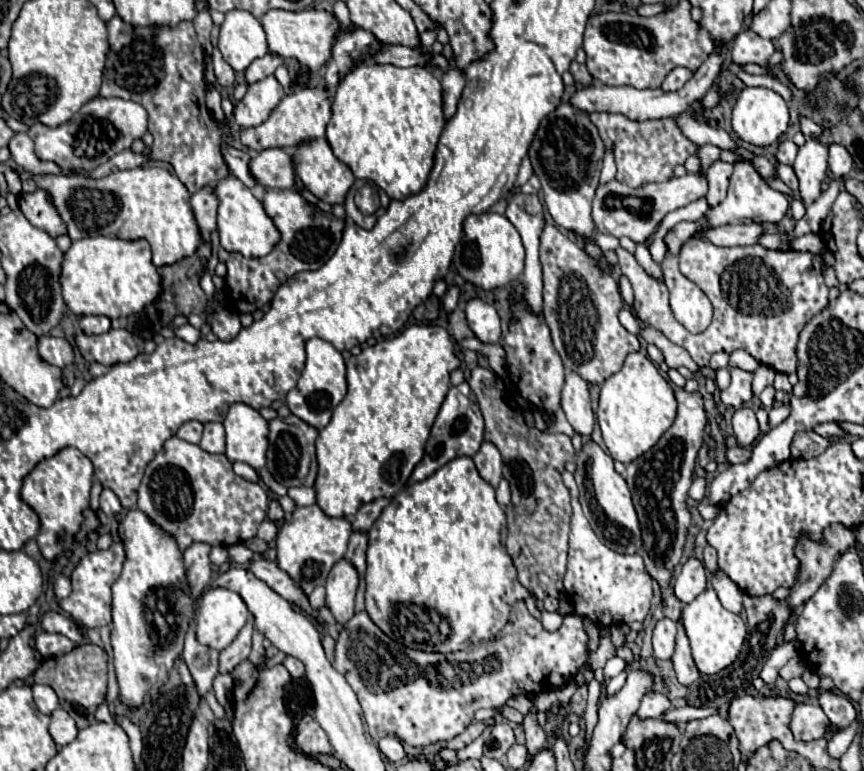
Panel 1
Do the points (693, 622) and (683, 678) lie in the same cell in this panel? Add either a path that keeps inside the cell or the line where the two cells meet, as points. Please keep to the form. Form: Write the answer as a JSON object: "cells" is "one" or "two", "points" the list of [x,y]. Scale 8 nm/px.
{"cells":"two","points":[[680,620],[682,621],[686,636],[689,640],[694,662],[696,663],[698,670],[701,672],[701,675]]}

